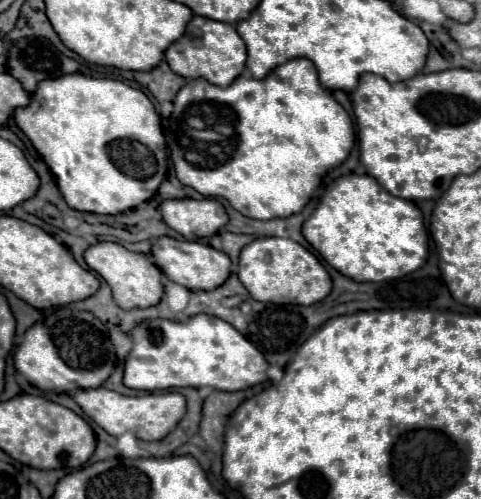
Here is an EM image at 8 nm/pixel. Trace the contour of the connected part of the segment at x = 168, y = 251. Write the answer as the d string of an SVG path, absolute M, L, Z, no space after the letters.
M172 237L156 239L154 245L152 245L152 257L154 257L154 263L162 269L162 273L170 281L174 281L174 283L178 283L178 285L182 285L190 291L216 289L230 275L230 257L222 251L216 251L210 245L196 243L196 241L178 241L178 239L172 239Z

